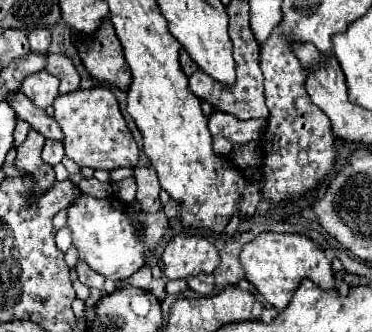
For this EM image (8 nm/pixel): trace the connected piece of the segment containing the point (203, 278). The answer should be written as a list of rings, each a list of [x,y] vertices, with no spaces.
[[[197,274],[197,276],[187,278],[187,284],[189,284],[191,290],[195,290],[195,292],[199,292],[203,296],[209,296],[215,282],[213,282],[213,276],[211,274],[209,276],[207,274]]]

